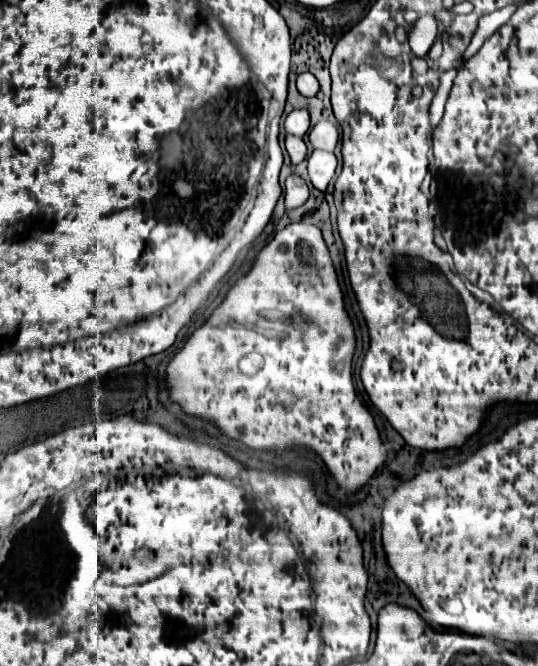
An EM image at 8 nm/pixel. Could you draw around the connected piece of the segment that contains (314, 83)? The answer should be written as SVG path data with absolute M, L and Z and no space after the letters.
M308 72L300 74L298 76L298 92L302 96L316 96L316 92L318 92L318 80L316 80L316 76L308 74Z

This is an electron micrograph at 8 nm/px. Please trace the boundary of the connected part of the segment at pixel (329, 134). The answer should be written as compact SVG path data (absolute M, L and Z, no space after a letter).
M328 120L318 122L318 124L310 130L310 134L308 134L310 144L312 144L314 148L328 150L328 152L334 152L336 142L338 142L338 136L340 136L340 134L338 134L336 124L332 124L332 122L328 122Z

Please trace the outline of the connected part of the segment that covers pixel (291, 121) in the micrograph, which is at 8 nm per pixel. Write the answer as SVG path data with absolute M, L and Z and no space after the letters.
M292 110L288 116L286 116L286 132L288 134L294 134L294 136L304 136L310 128L310 114L308 110Z

